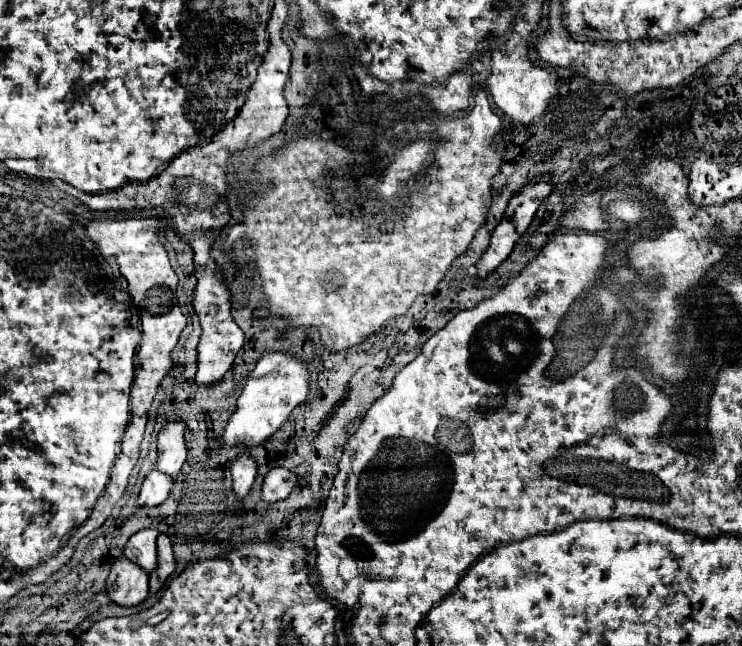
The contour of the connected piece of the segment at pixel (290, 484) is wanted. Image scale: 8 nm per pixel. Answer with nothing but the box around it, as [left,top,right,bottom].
[262,468,298,502]

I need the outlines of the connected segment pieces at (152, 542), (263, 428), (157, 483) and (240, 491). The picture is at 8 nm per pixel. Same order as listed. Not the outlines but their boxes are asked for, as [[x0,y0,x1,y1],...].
[[124,528,160,572],[224,352,308,448],[138,468,174,508],[232,452,258,498]]

